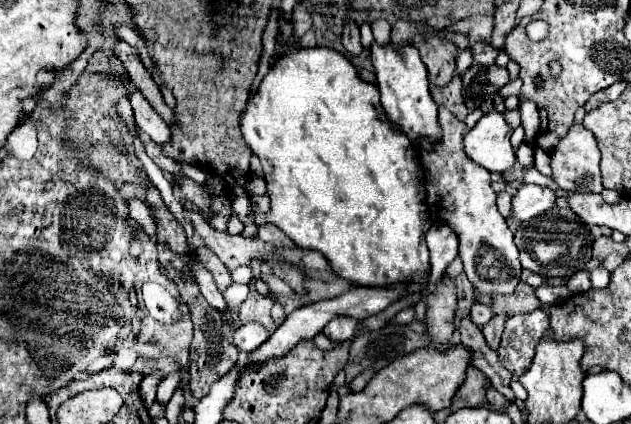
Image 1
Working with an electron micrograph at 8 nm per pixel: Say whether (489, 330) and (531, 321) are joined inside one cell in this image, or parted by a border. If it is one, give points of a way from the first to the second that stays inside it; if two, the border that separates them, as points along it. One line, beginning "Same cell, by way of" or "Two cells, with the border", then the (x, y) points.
Two cells, with the border (497, 351), (500, 345), (500, 340), (503, 334), (505, 323), (506, 320), (509, 318), (509, 315)

